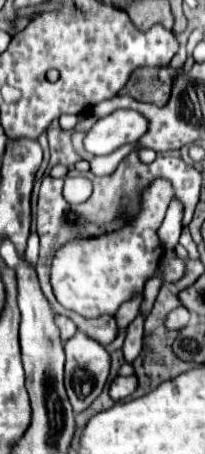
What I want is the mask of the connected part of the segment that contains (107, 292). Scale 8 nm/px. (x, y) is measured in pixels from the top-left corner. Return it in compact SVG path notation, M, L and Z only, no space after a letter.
M157 177L143 191L141 211L129 225L115 233L107 233L107 237L91 237L87 241L69 241L63 245L63 249L55 253L51 265L51 287L55 299L65 309L83 317L101 317L115 315L125 301L141 295L145 283L155 275L163 255L157 229L163 223L171 199L171 181Z

